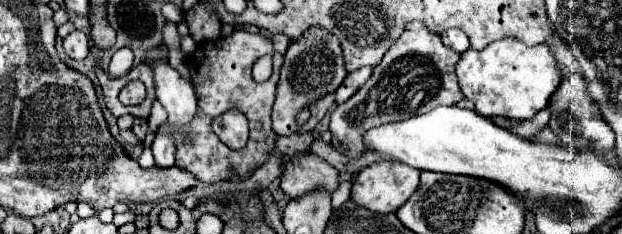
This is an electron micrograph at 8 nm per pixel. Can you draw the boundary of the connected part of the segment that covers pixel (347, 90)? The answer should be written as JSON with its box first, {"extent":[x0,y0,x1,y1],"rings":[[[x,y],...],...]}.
{"extent":[336,67,372,103],"rings":[[[360,67],[360,69],[348,73],[348,77],[344,79],[344,83],[336,91],[336,103],[348,101],[370,79],[370,75],[372,75],[372,69],[370,67]]]}

